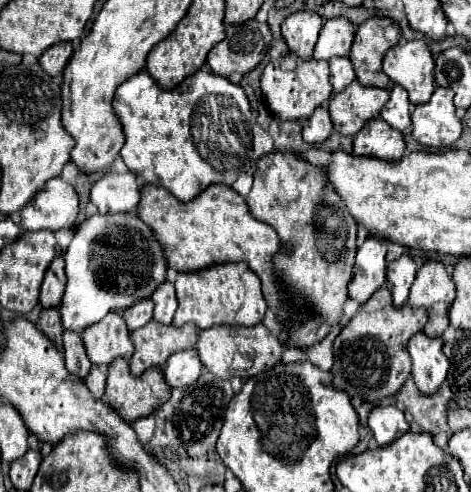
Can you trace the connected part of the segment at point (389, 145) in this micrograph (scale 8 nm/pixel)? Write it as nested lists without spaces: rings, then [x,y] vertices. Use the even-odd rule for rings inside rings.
[[[373,118],[353,138],[353,154],[399,160],[405,154],[405,140],[401,132],[385,124],[381,118]]]

